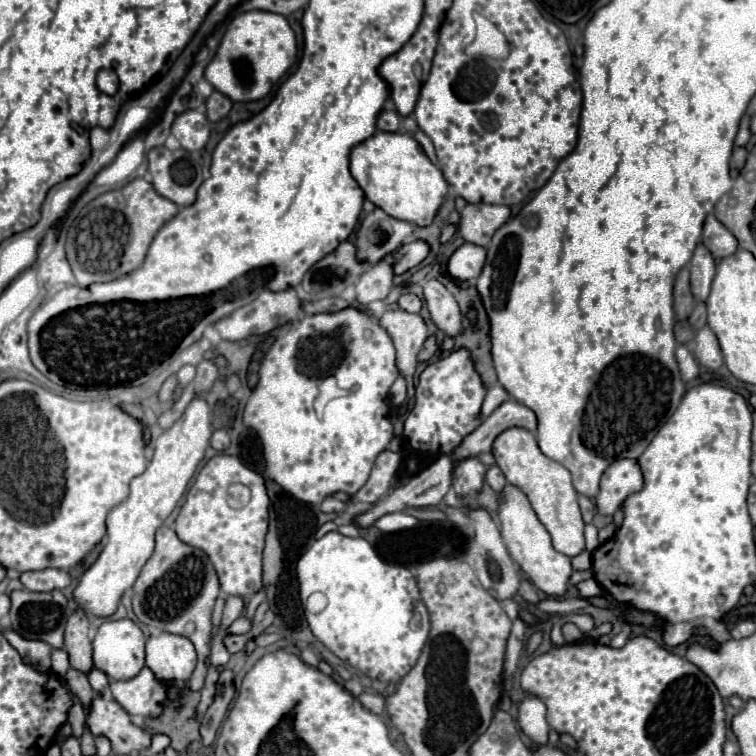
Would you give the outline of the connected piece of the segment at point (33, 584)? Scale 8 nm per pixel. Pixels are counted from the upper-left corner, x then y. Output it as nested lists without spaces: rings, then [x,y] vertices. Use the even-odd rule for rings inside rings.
[[[45,568],[37,572],[23,572],[19,580],[31,592],[51,592],[51,590],[63,590],[65,586],[69,586],[71,576],[65,570]]]

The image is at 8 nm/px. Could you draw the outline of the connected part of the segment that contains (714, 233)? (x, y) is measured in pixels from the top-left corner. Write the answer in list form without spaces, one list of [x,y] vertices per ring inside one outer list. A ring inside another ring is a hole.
[[[709,214],[703,226],[703,244],[707,244],[707,248],[711,248],[711,254],[715,256],[715,260],[727,258],[731,254],[737,252],[737,240],[735,236],[731,236],[731,232],[727,228],[723,228],[723,224],[719,224],[719,220]]]

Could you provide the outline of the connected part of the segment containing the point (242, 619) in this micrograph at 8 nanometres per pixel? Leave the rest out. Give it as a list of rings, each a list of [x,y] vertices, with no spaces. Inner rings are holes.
[[[239,616],[231,626],[229,626],[229,632],[231,634],[247,634],[251,628],[251,622],[247,616]]]

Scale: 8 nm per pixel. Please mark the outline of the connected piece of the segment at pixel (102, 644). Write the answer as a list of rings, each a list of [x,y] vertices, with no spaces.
[[[105,620],[93,638],[93,666],[103,670],[109,680],[129,680],[145,666],[145,634],[129,620]]]

